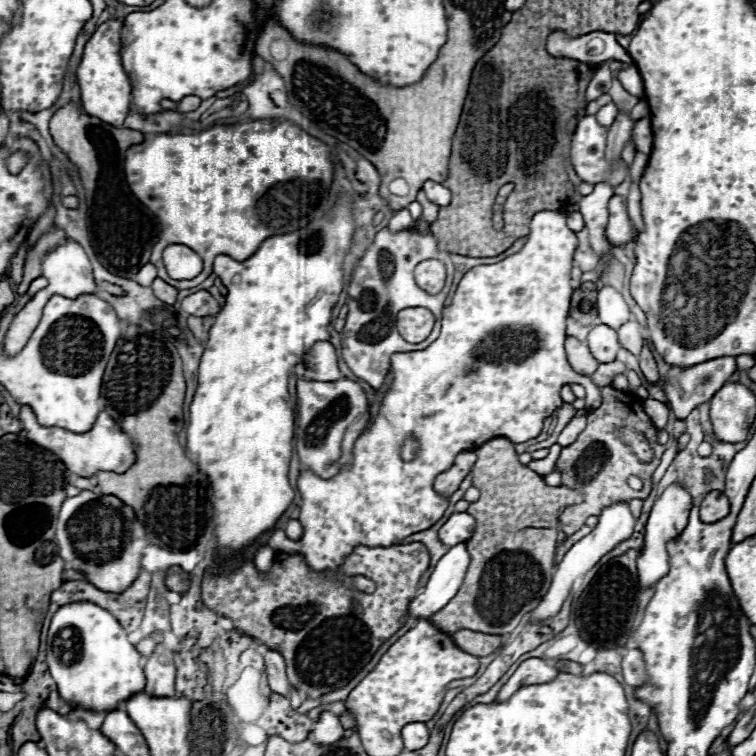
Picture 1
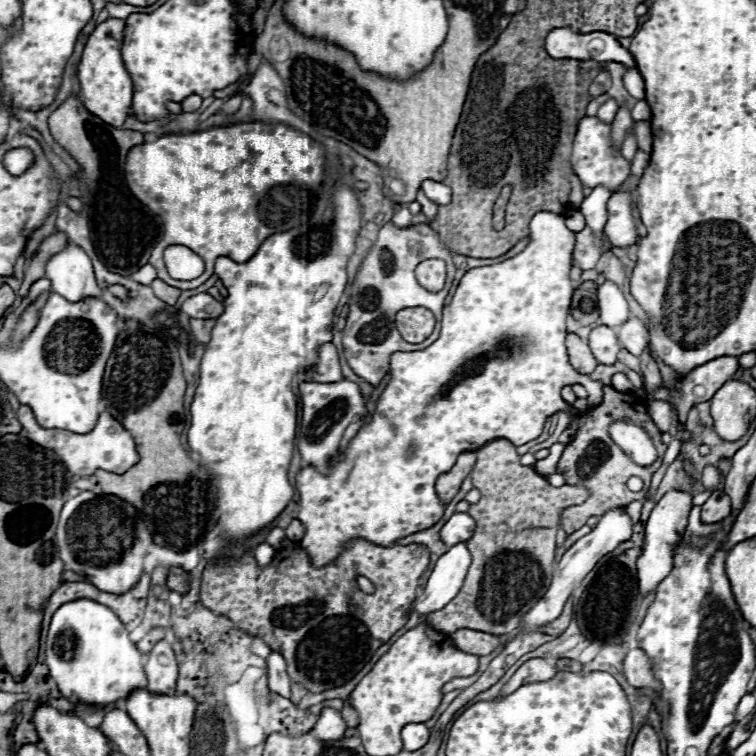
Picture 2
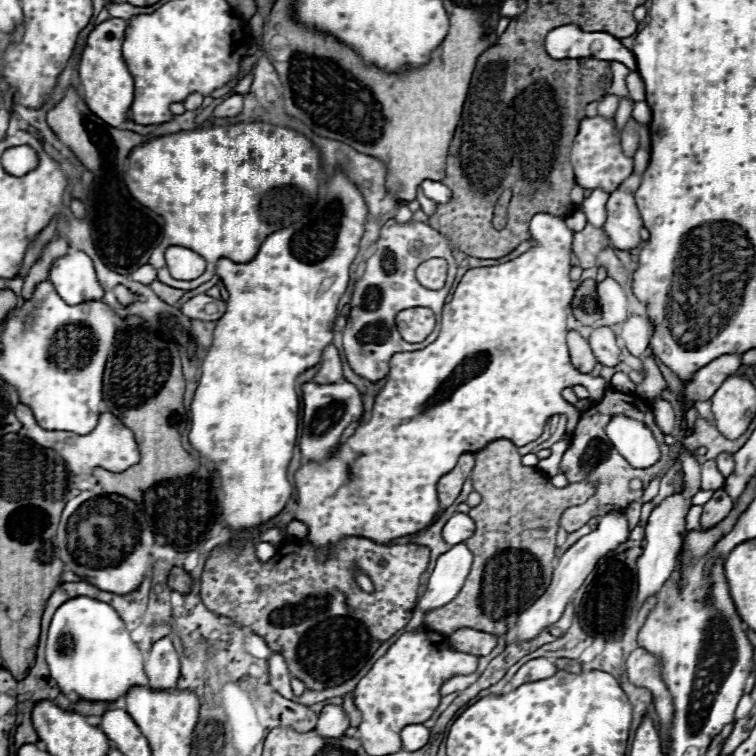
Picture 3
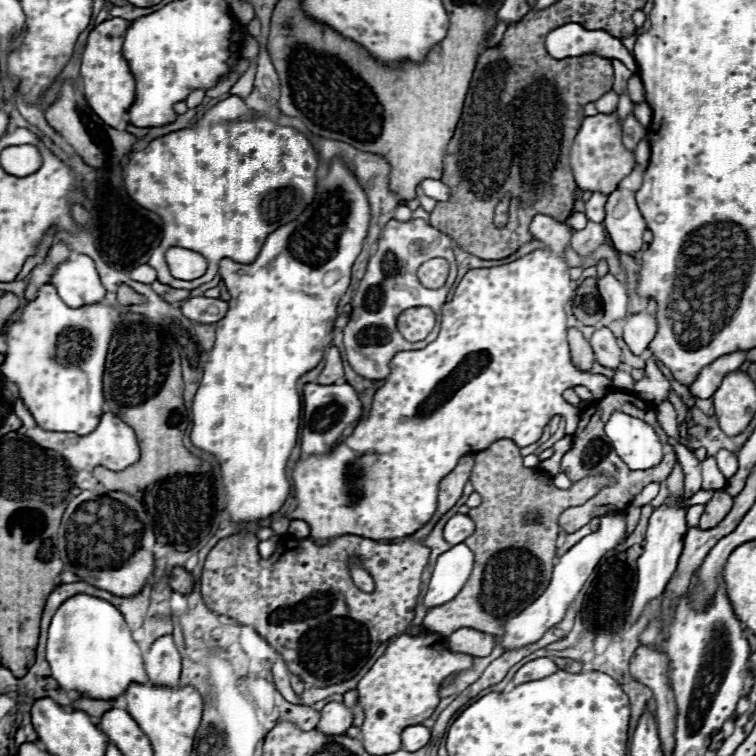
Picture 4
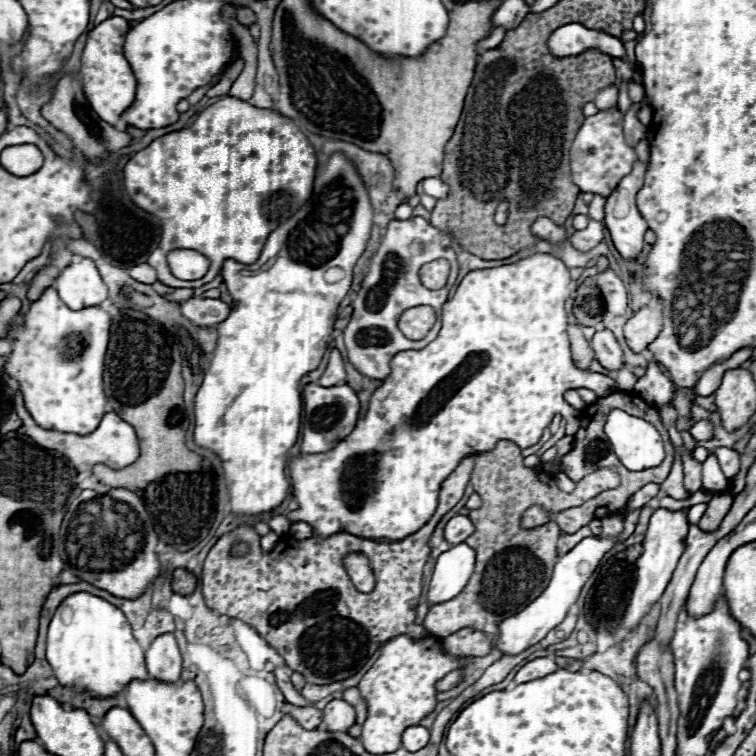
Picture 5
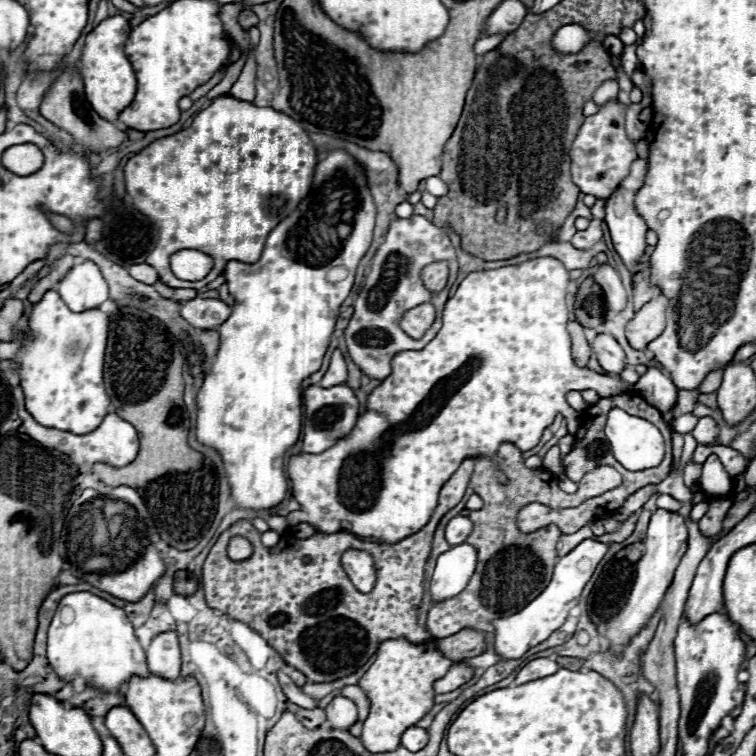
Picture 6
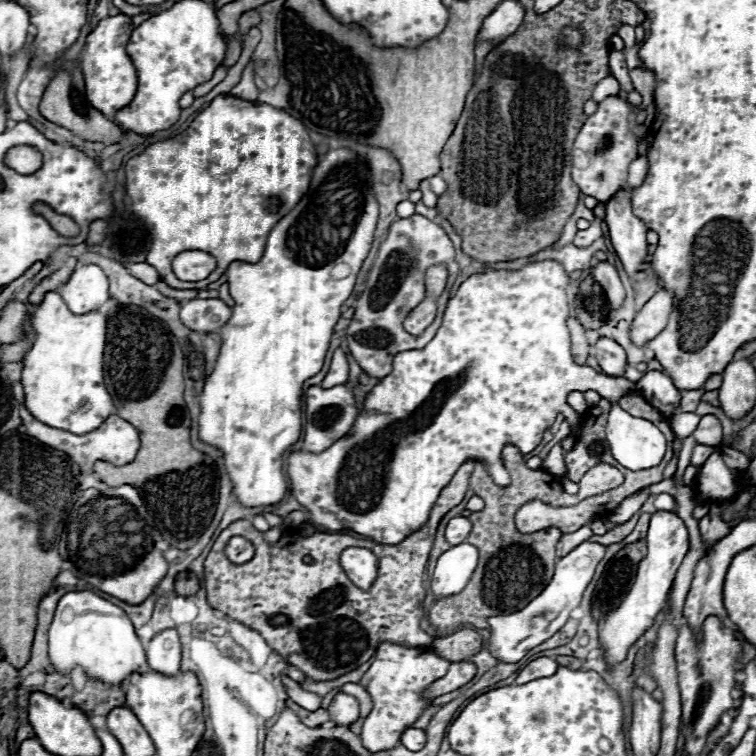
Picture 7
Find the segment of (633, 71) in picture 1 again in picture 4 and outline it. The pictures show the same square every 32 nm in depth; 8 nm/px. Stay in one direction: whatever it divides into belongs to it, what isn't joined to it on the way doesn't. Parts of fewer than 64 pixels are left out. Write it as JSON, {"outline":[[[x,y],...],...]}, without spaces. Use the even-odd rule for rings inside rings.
{"outline":[[[632,74],[628,78],[628,94],[634,102],[642,102],[644,100],[644,84],[642,80],[638,78],[638,74]]]}

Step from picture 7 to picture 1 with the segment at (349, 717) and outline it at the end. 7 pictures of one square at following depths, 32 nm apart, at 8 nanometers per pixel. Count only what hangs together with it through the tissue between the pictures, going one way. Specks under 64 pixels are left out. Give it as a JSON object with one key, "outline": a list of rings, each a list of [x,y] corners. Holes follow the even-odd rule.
{"outline":[[[324,712],[318,718],[318,722],[314,724],[314,730],[310,732],[310,740],[316,742],[316,744],[320,744],[322,748],[326,748],[326,746],[336,744],[342,738],[342,734],[344,734],[344,730],[340,726],[338,716],[334,716],[330,712]]]}

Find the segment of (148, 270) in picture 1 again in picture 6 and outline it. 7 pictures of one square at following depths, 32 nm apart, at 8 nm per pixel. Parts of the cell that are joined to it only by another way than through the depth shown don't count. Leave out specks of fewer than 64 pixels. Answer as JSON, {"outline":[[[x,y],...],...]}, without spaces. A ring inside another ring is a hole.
{"outline":[[[134,264],[134,266],[128,268],[128,272],[130,272],[132,278],[136,278],[136,280],[140,280],[144,284],[154,284],[158,280],[156,270],[152,266],[148,266],[148,264]]]}

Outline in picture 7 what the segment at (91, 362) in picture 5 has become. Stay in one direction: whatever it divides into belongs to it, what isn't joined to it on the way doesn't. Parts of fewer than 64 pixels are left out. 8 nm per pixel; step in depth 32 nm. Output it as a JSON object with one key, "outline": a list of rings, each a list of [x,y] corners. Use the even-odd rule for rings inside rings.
{"outline":[[[48,292],[48,294],[44,296],[44,300],[42,300],[40,304],[36,304],[36,312],[34,312],[32,318],[30,318],[30,324],[32,324],[34,332],[36,332],[36,340],[34,340],[32,348],[30,348],[30,350],[24,354],[24,358],[22,358],[22,386],[24,386],[24,394],[26,394],[26,408],[30,410],[30,414],[32,414],[36,420],[40,420],[42,424],[52,426],[52,428],[68,430],[68,432],[72,432],[72,434],[86,434],[86,432],[96,430],[96,428],[114,412],[114,410],[110,410],[110,408],[112,408],[112,398],[110,398],[110,394],[106,392],[104,376],[102,376],[102,360],[104,360],[104,346],[106,346],[106,316],[100,314],[98,310],[96,310],[96,312],[86,312],[86,314],[76,316],[76,314],[72,314],[72,312],[68,310],[68,306],[64,304],[64,300],[62,300],[62,296],[60,296],[58,292]]]}

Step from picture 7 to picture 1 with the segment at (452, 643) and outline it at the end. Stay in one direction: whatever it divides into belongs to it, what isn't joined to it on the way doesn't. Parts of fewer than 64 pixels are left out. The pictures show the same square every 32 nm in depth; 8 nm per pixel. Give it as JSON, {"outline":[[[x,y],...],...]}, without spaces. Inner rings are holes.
{"outline":[[[458,630],[452,634],[452,640],[456,646],[472,656],[488,656],[496,648],[502,646],[502,636],[498,634],[482,634],[472,630]]]}

